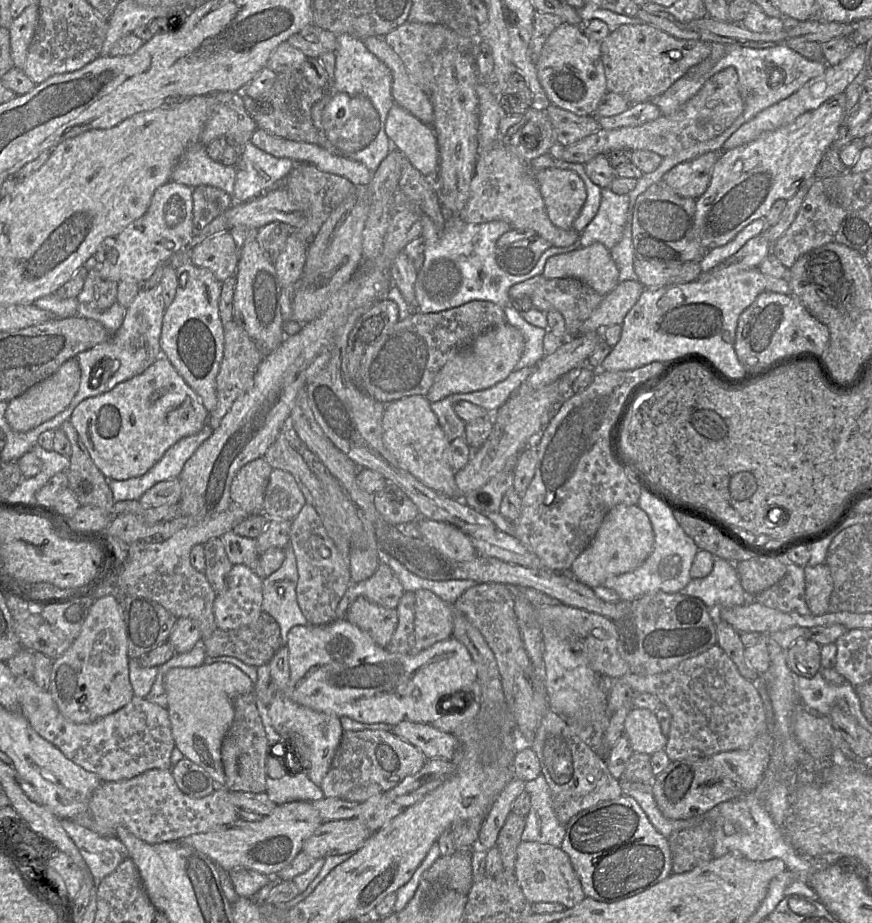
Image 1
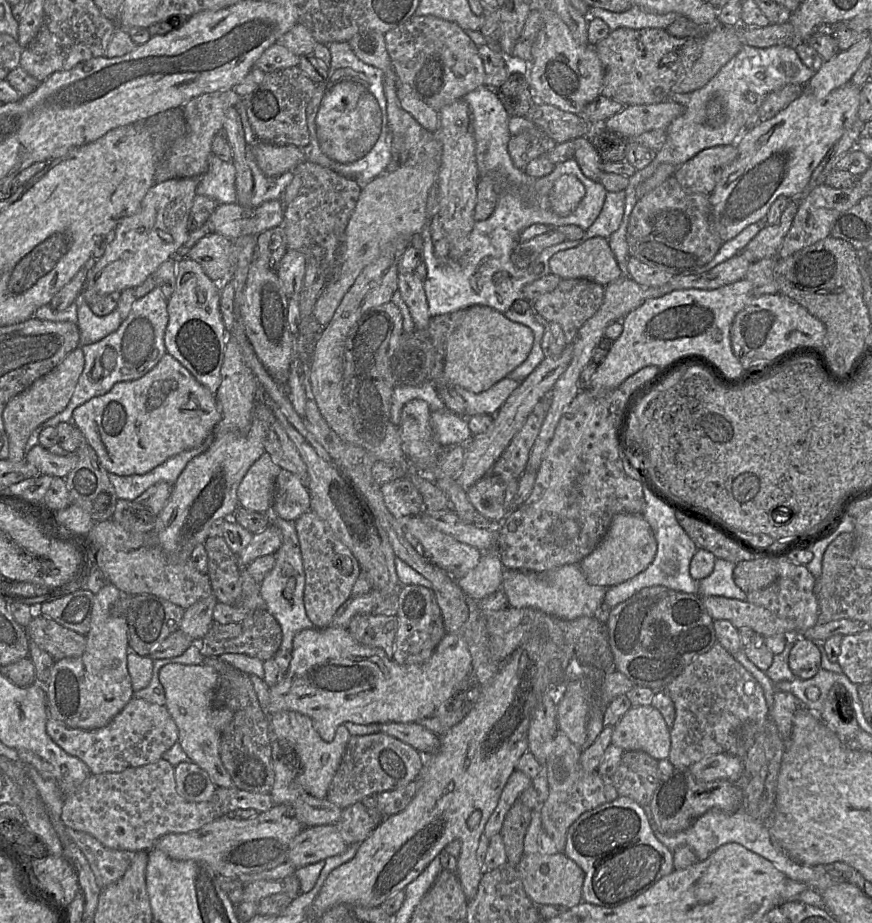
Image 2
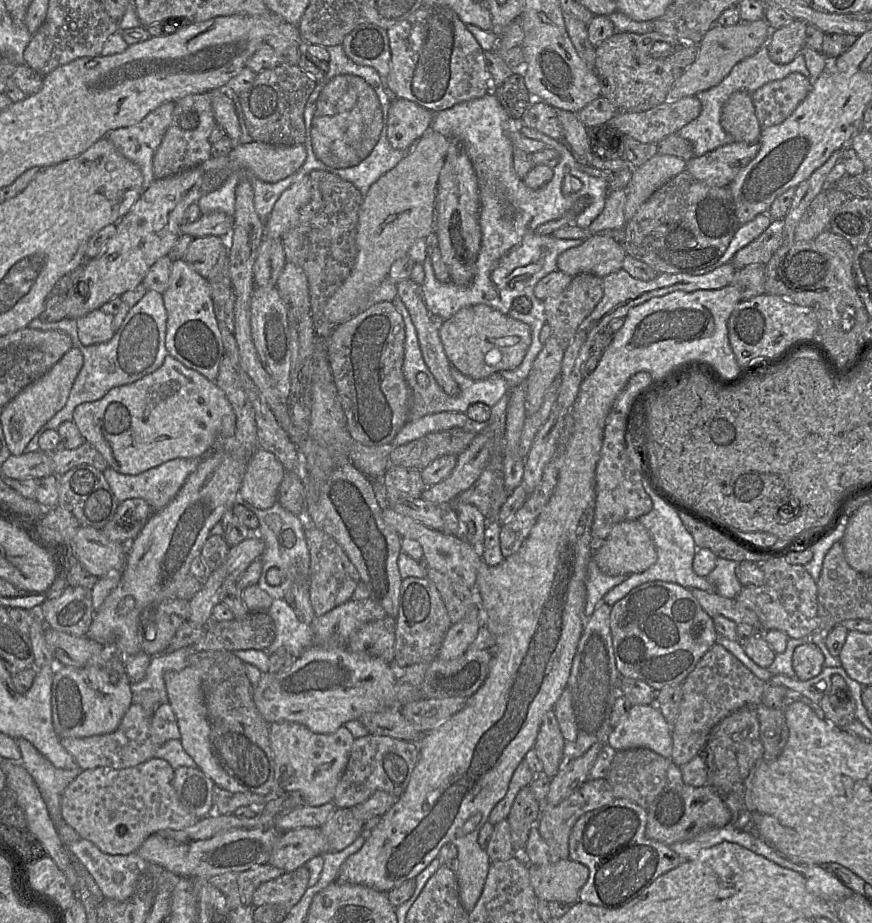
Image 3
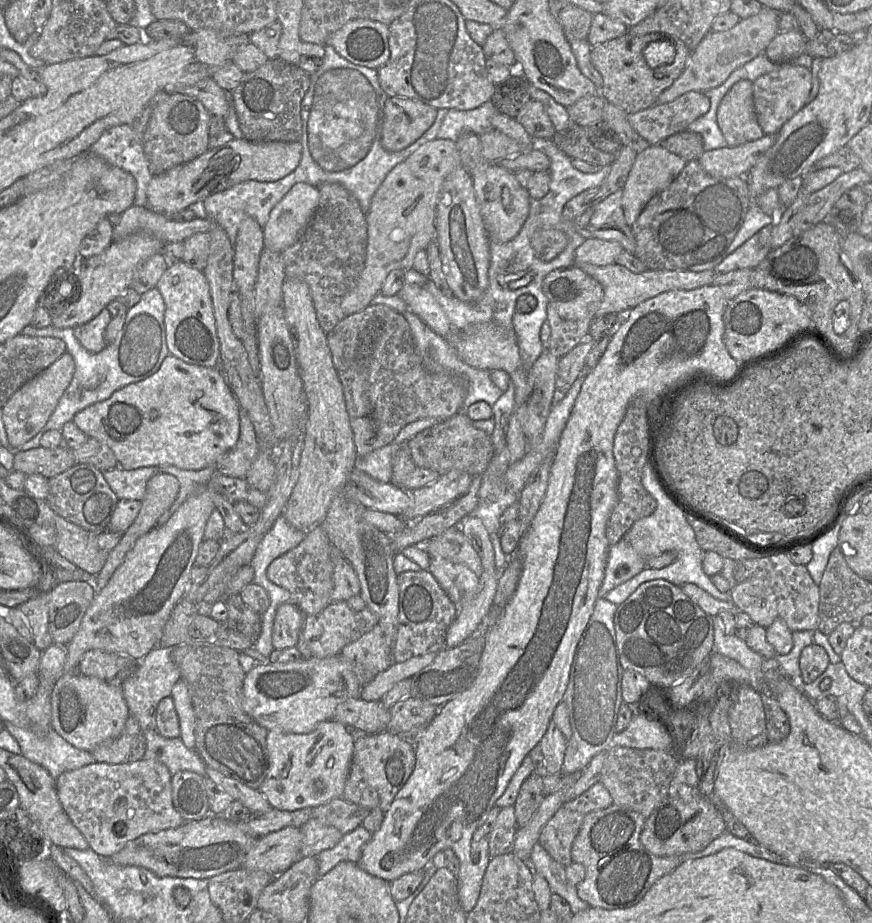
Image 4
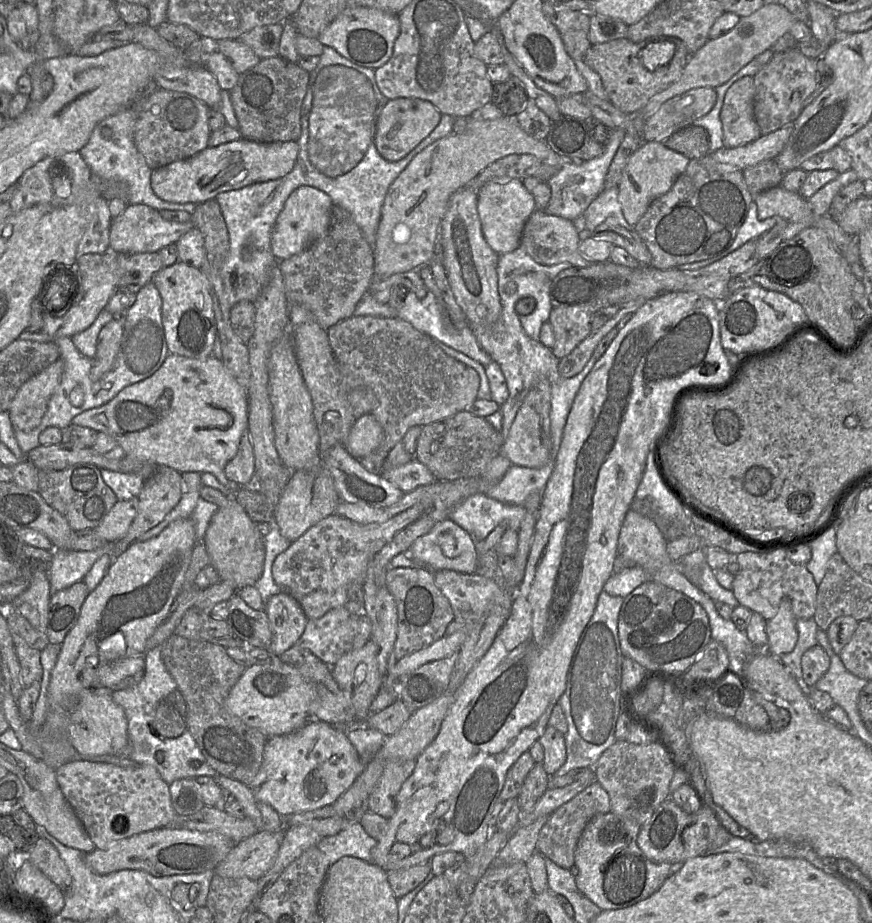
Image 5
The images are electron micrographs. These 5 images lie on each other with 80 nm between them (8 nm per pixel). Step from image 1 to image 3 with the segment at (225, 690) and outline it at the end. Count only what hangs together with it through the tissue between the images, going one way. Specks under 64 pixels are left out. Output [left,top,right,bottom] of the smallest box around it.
[163,666,248,793]

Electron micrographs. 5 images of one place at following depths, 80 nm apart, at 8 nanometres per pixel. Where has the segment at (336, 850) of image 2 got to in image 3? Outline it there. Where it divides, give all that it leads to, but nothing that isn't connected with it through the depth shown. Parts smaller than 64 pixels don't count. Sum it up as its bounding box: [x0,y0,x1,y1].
[268,827,328,872]

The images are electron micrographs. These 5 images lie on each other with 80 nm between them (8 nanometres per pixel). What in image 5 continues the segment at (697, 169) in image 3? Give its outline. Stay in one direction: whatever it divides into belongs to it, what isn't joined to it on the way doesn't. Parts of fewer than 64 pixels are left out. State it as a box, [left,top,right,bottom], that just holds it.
[709,124,792,170]

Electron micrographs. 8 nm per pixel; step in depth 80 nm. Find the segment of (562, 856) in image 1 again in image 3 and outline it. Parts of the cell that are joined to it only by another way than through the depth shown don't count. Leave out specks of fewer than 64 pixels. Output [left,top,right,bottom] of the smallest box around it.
[528,859,588,905]

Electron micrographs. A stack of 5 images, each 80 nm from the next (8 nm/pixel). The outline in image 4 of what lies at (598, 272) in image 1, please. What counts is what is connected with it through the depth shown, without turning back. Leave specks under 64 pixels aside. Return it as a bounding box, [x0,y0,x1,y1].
[575,238,624,266]

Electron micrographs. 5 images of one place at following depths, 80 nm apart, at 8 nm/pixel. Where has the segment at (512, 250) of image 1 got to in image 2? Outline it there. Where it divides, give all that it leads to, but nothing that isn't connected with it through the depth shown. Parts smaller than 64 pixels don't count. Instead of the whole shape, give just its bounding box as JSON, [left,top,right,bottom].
[511,229,566,269]

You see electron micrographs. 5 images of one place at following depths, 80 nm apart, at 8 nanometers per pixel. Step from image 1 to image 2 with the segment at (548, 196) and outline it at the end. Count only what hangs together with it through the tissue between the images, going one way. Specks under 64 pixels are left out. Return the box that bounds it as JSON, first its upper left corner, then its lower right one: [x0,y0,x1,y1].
[549,175,585,216]

